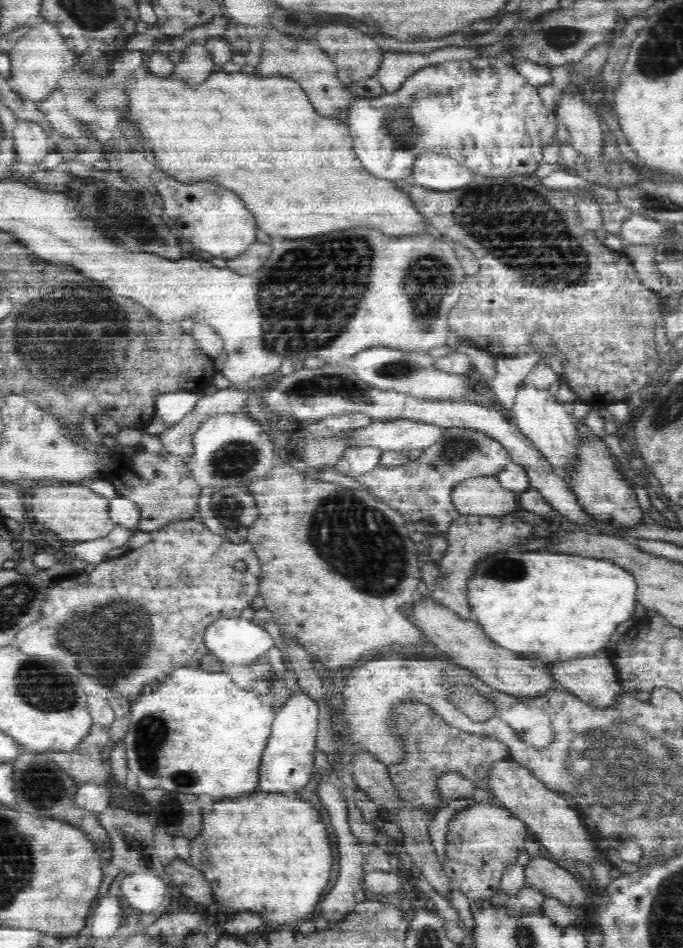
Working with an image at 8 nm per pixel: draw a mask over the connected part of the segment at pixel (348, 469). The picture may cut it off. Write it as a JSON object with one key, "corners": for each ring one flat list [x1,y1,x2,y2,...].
{"corners":[[374,447,348,448,336,464,336,472,342,476,354,478,354,474,364,474,376,469,380,464,383,452]]}

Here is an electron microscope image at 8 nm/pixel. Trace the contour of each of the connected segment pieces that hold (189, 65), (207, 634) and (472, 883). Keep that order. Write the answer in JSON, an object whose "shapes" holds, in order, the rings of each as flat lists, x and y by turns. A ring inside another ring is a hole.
{"shapes":[[[192,43,183,49,181,60,174,66,171,76,176,76,176,80,184,80,190,84,202,84,214,72,214,65,214,59,204,45]],[[239,616,218,618,206,628,203,637,206,648,224,664,226,670,234,665,254,664,262,661,262,656,267,656,268,650,274,646,274,641,266,629]],[[481,801,454,814,447,825,446,858,441,864,453,890,463,892,470,902,490,901,501,889,504,870,516,863,520,850,524,852,527,829,519,818,498,803]]]}

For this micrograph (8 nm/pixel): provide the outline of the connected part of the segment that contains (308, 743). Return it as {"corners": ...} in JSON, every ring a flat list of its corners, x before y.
{"corners":[[298,691,275,712,268,744,264,748,259,770,258,786,255,792,290,792,305,786,312,776,313,752,317,748,319,707,316,701]]}

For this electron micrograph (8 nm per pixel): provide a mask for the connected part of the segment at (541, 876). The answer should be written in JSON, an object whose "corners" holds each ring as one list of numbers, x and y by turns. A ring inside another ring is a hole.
{"corners":[[541,856,530,859,525,867,525,881,529,886,568,907,585,904,586,894,570,872,555,861]]}

